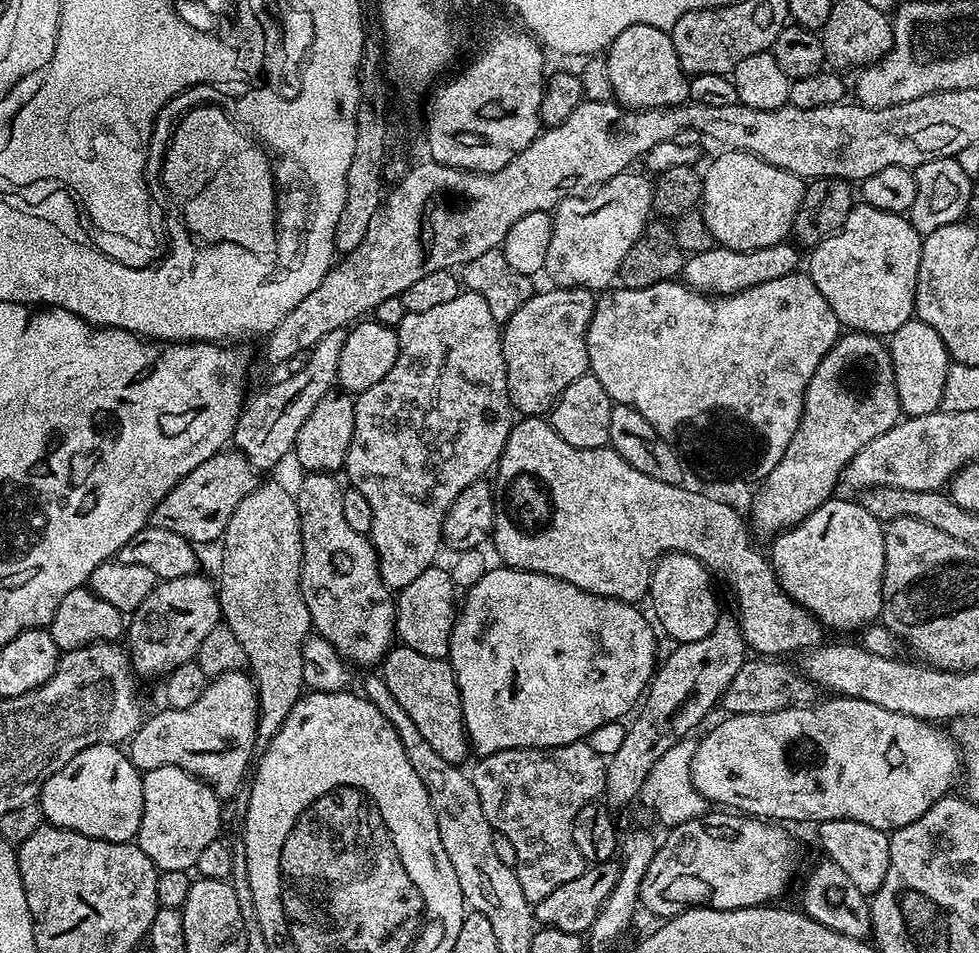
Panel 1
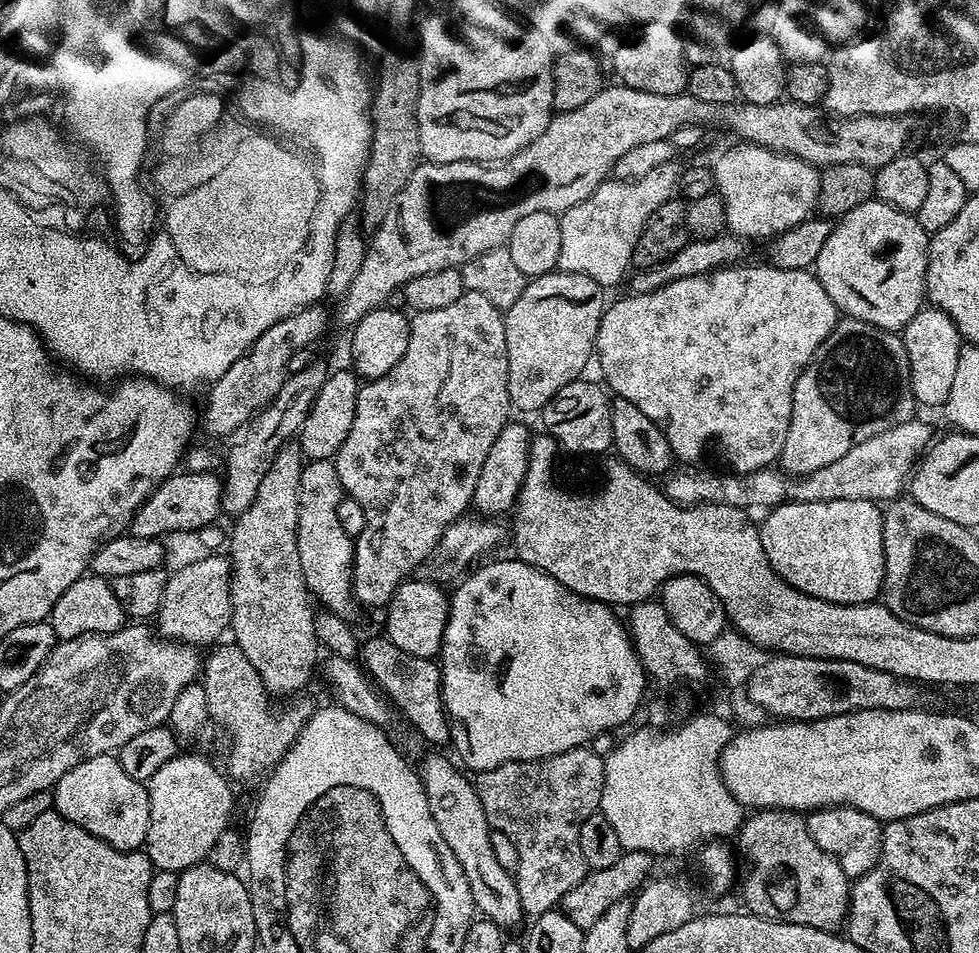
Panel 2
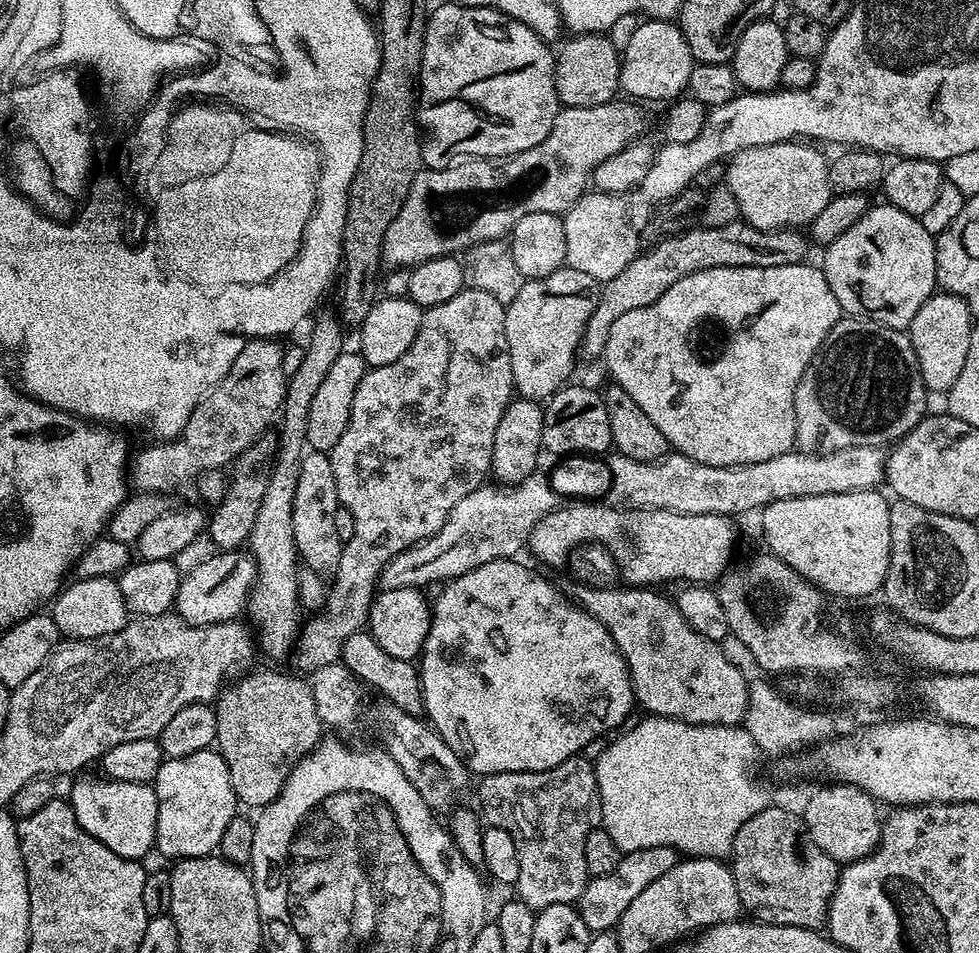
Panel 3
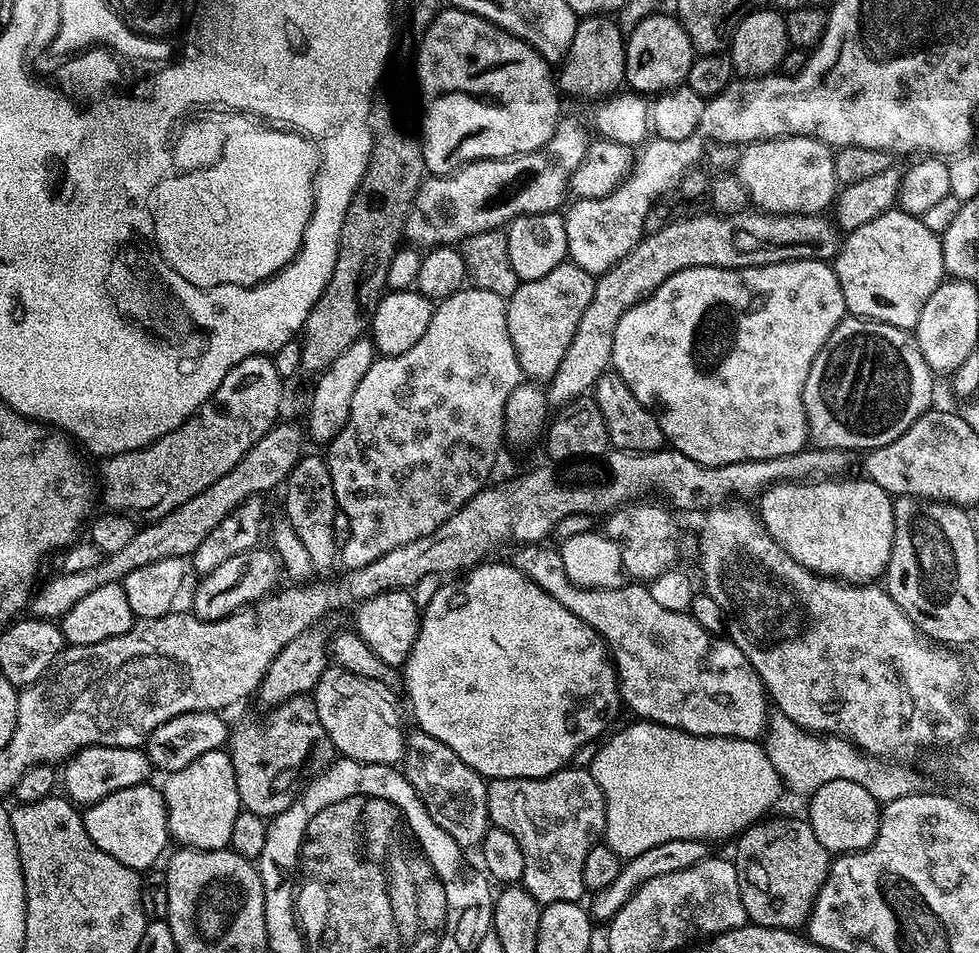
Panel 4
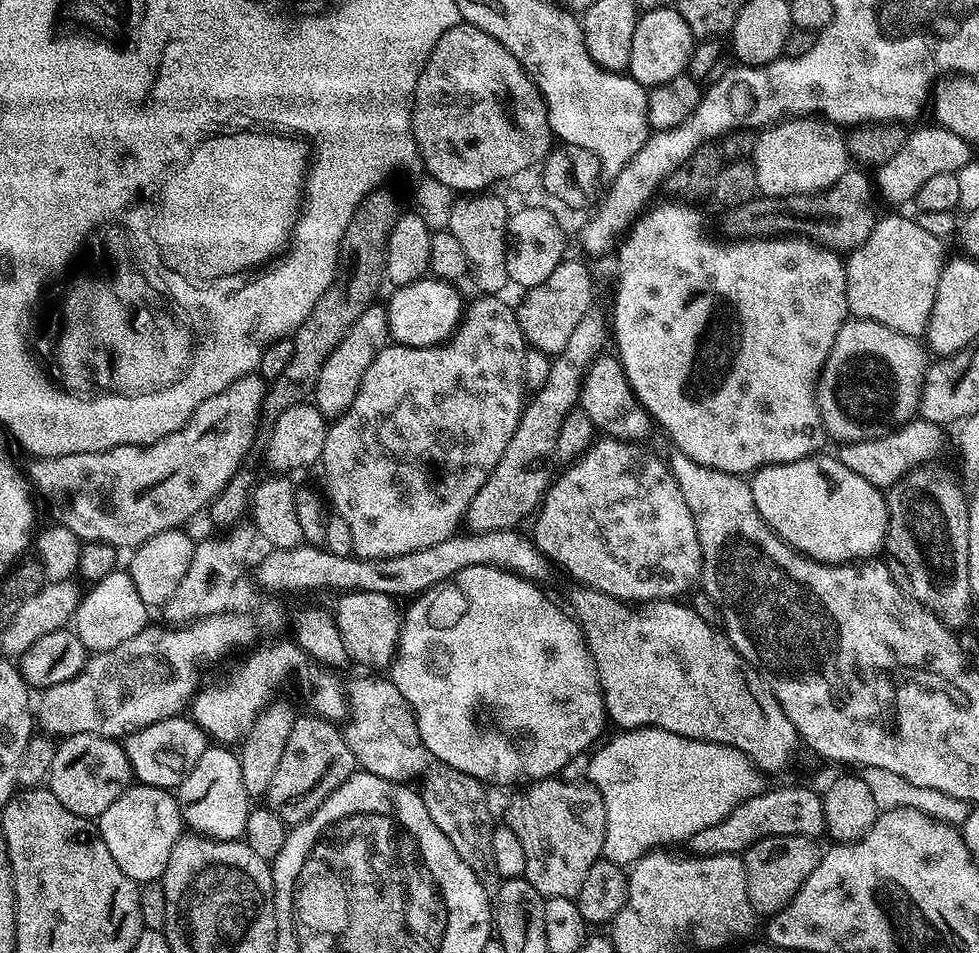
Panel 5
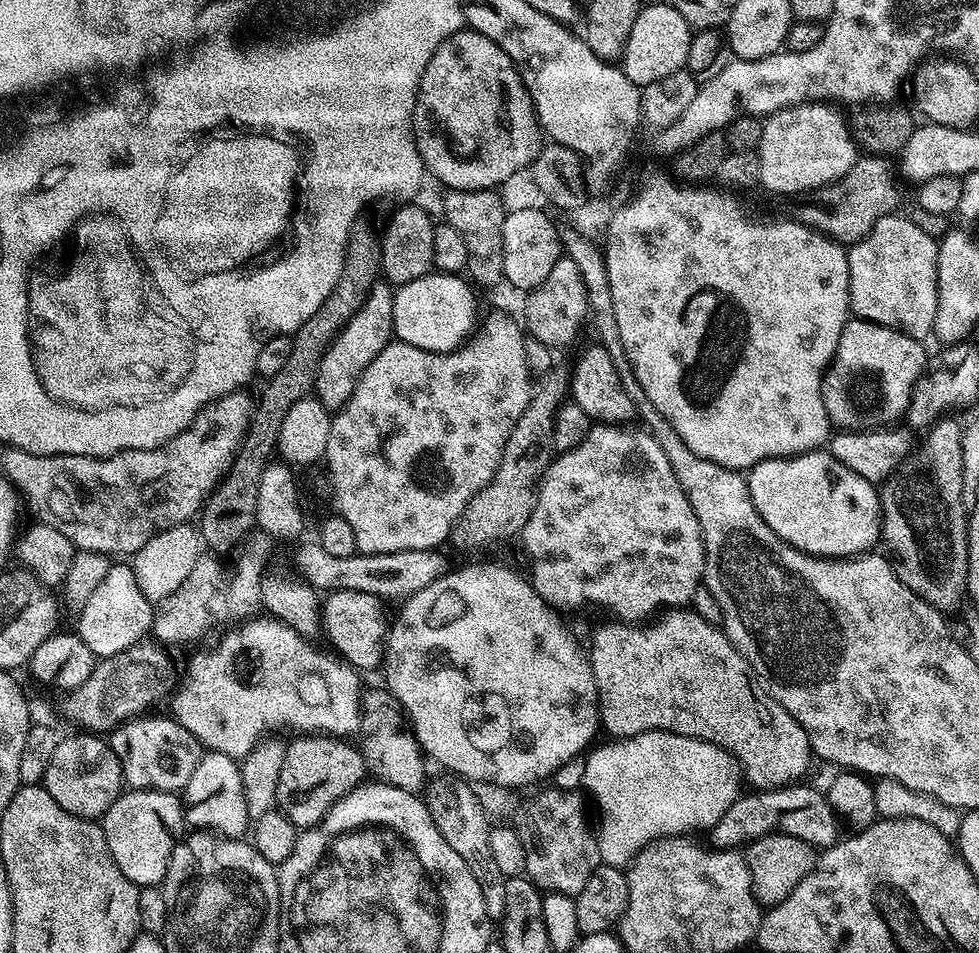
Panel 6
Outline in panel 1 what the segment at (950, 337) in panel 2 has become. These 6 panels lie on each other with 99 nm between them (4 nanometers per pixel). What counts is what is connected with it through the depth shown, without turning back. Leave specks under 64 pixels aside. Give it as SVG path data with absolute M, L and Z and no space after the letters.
M915 318L907 320L887 337L888 353L892 359L893 382L905 417L925 416L937 411L944 403L944 383L950 357L938 330Z

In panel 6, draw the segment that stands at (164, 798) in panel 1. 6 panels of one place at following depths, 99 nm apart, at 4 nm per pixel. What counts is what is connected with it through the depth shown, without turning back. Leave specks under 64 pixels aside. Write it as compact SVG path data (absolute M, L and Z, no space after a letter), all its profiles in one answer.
M209 751L201 755L194 774L190 774L190 782L182 789L182 800L186 805L185 821L193 829L211 830L225 838L240 838L249 831L250 821L246 814L246 794L242 790L240 765L226 754Z

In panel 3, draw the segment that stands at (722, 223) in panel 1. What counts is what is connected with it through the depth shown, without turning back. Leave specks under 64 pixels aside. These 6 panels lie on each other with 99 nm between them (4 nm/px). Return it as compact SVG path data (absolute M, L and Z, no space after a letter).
M808 142L754 146L727 161L726 183L730 194L738 198L743 223L769 230L808 226L826 210L834 195L828 181L829 161L811 146L816 147Z

